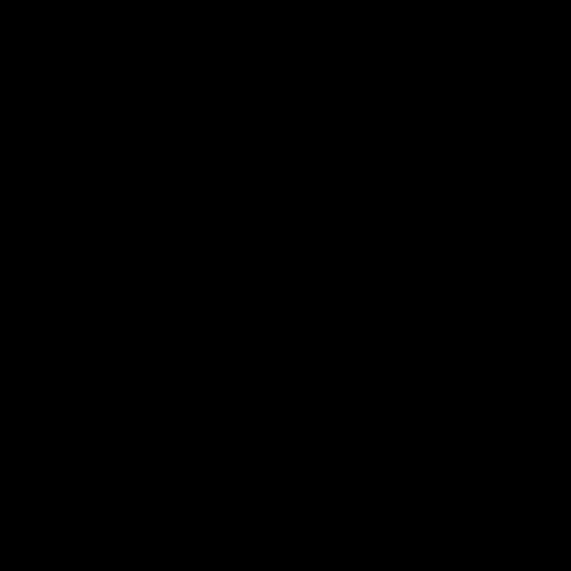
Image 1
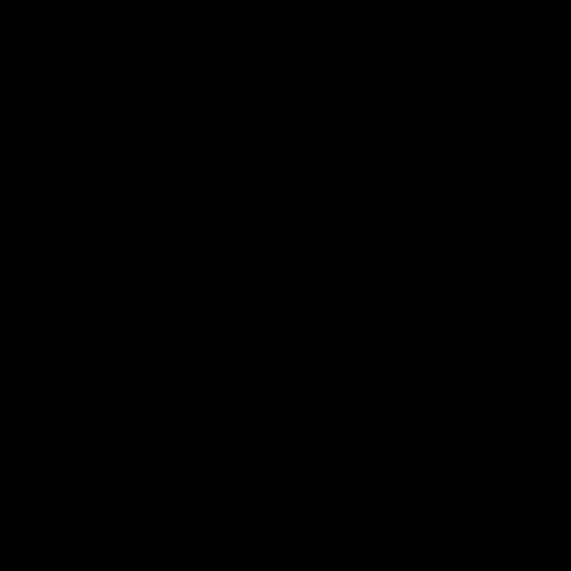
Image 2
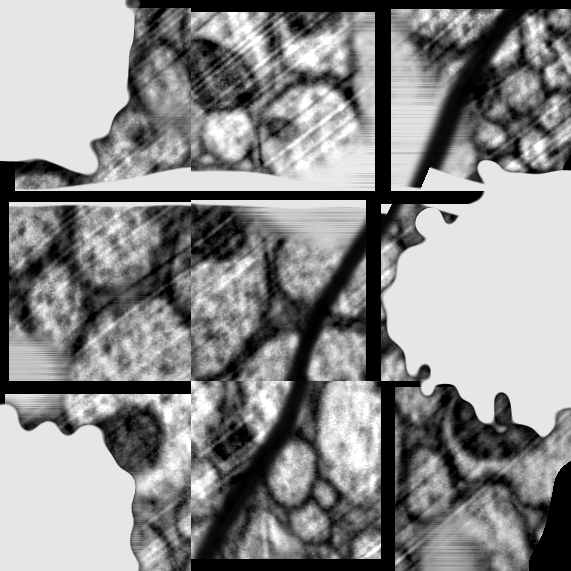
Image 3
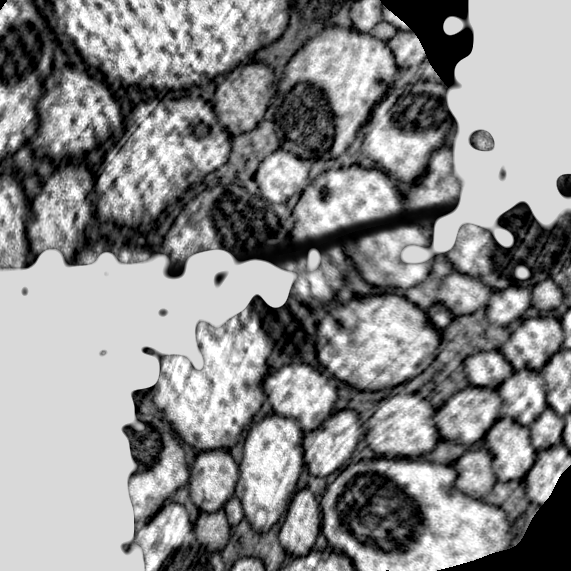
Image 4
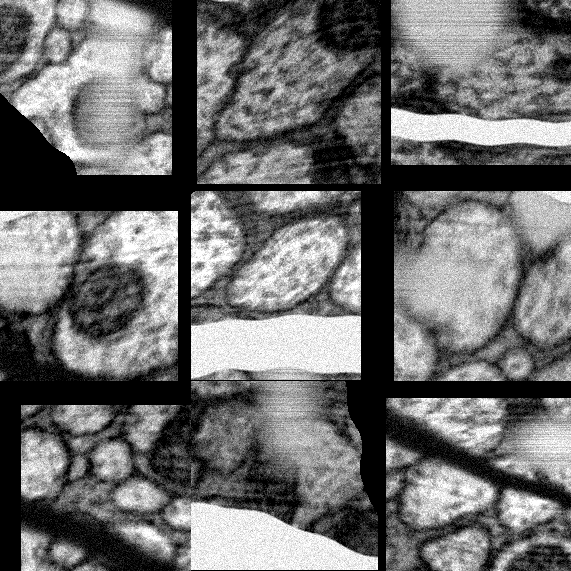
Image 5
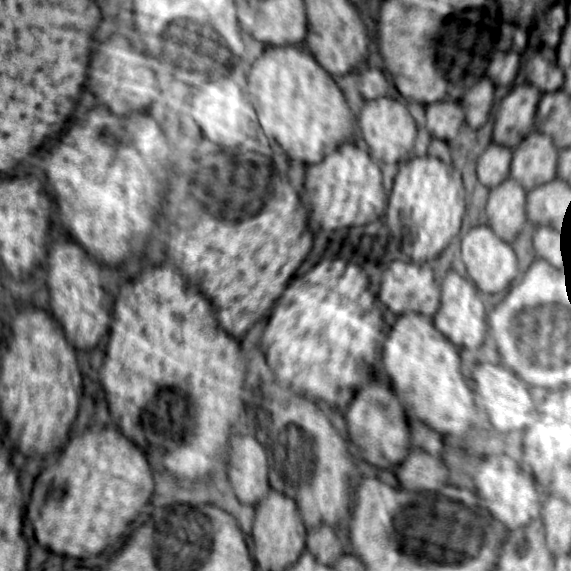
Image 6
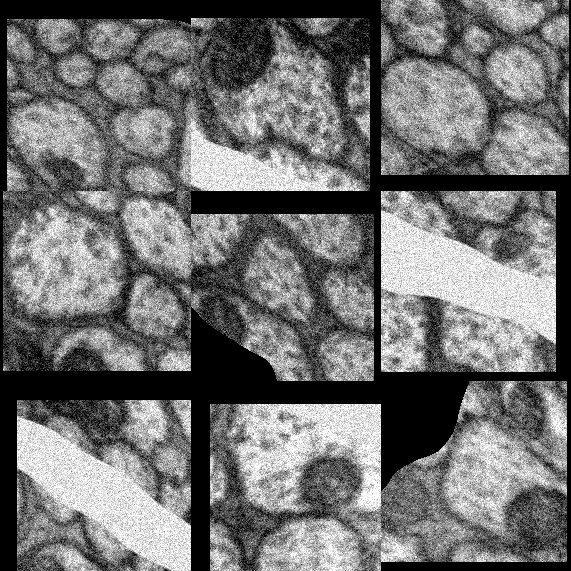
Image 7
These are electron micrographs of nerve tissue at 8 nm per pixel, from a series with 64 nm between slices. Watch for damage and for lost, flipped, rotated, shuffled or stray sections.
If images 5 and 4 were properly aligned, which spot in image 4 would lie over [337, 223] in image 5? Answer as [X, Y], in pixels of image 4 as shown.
[7, 179]

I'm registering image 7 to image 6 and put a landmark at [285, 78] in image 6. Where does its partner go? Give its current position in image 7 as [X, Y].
[409, 92]

